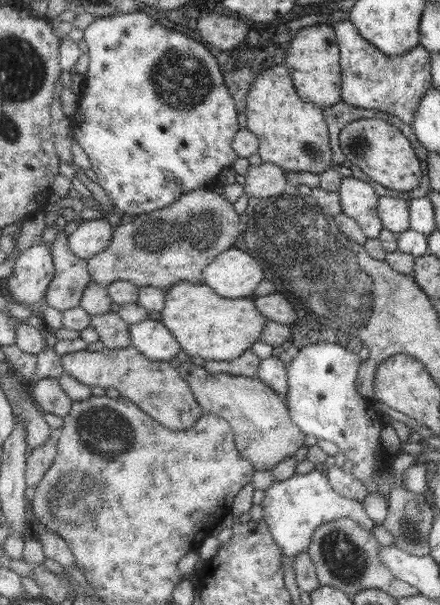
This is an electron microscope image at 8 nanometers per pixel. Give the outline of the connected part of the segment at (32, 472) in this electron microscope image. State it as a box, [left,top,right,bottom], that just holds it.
[25,430,59,488]

